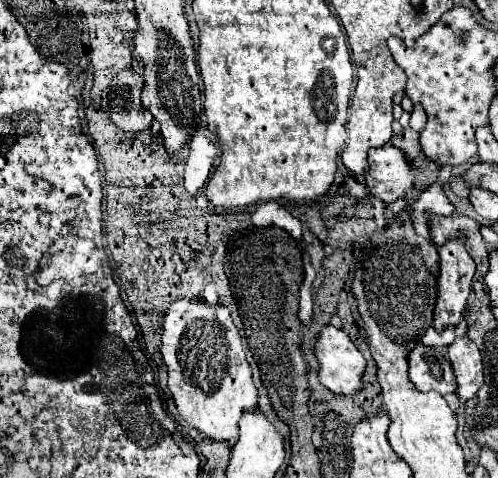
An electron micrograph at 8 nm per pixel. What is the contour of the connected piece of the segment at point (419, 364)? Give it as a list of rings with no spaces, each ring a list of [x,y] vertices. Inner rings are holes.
[[[418,343],[408,355],[408,363],[410,381],[420,391],[438,391],[442,395],[454,393],[454,373],[444,351]]]

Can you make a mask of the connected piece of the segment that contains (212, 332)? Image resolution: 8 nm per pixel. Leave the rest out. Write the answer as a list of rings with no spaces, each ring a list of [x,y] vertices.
[[[176,299],[164,317],[164,335],[162,335],[162,347],[160,347],[162,359],[168,367],[168,389],[174,397],[174,403],[178,407],[178,413],[182,419],[204,433],[206,437],[214,441],[230,441],[234,443],[238,439],[238,421],[242,413],[256,409],[258,391],[252,383],[252,371],[246,361],[246,355],[242,351],[240,335],[236,325],[230,319],[230,311],[222,305],[210,307],[204,301],[188,301],[188,299]]]

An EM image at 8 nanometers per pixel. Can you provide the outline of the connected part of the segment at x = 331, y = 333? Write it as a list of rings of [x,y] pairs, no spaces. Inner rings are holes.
[[[326,325],[314,343],[314,357],[320,363],[318,379],[336,395],[354,395],[362,389],[366,359],[342,329]]]

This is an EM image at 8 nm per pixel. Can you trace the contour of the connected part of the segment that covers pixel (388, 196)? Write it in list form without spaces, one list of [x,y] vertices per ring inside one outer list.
[[[386,145],[368,151],[368,171],[362,175],[362,181],[370,195],[392,203],[404,197],[404,191],[414,185],[414,177],[416,171],[400,149]]]

